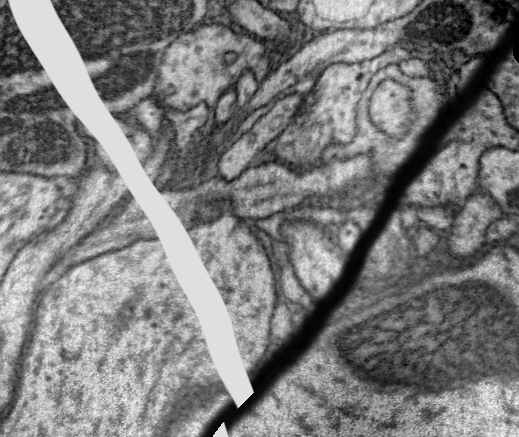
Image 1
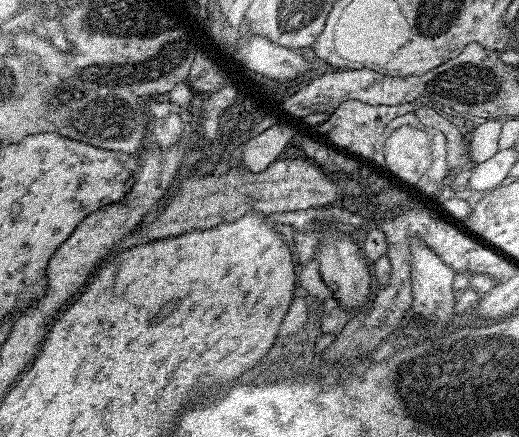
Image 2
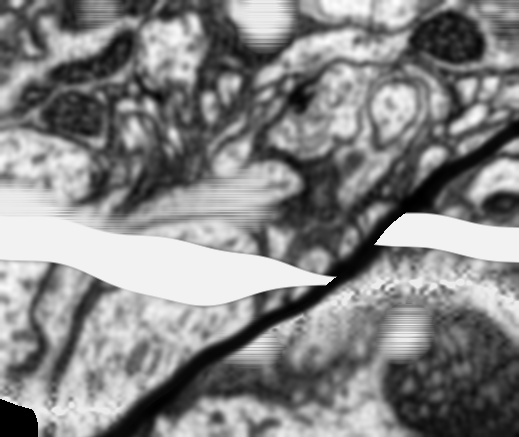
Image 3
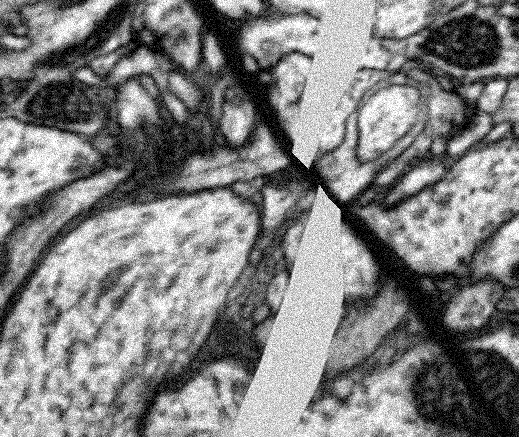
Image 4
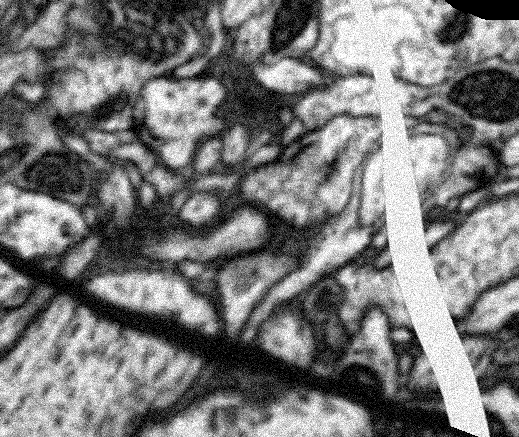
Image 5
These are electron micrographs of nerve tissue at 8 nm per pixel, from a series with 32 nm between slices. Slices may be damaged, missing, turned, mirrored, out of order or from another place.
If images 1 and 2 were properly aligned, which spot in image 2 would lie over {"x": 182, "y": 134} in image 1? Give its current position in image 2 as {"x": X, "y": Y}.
{"x": 211, "y": 114}

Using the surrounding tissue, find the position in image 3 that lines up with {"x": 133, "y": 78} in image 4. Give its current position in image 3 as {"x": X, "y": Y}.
{"x": 138, "y": 117}

